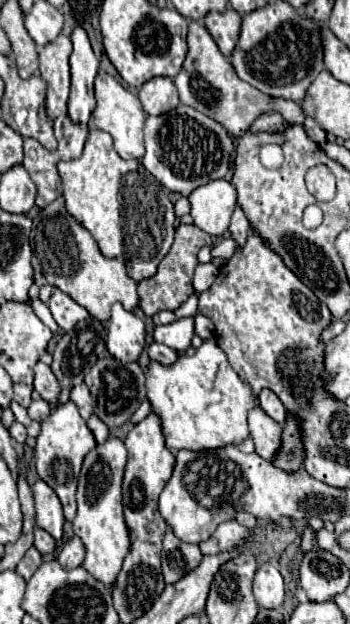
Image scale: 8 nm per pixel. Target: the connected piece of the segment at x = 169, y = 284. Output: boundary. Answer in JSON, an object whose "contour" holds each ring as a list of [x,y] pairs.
{"contour":[[[180,224],[176,228],[176,238],[172,248],[168,250],[168,254],[162,258],[156,276],[152,276],[150,280],[144,280],[138,284],[138,296],[140,296],[140,310],[146,316],[154,316],[156,312],[162,310],[178,310],[180,304],[184,304],[188,300],[190,294],[194,294],[192,288],[192,276],[194,276],[194,268],[198,266],[198,252],[202,246],[210,246],[212,238],[210,234],[206,234],[204,230],[200,230],[194,224]]]}

